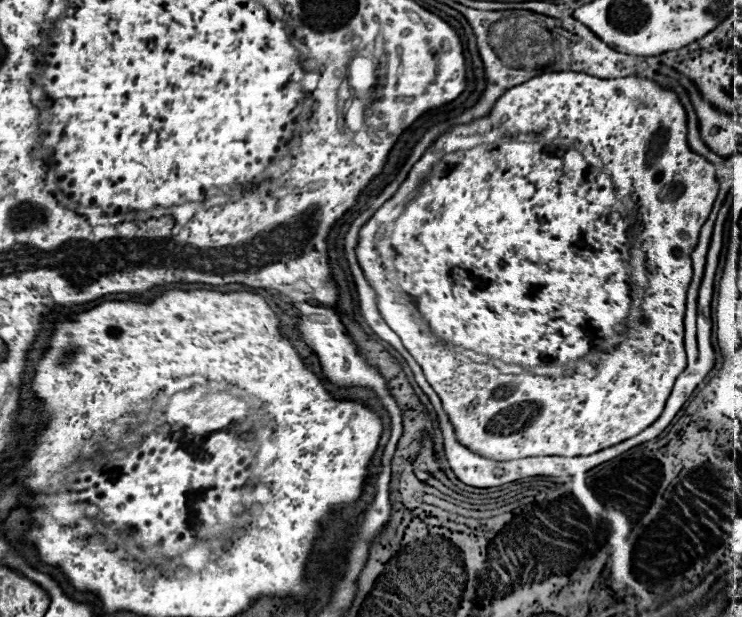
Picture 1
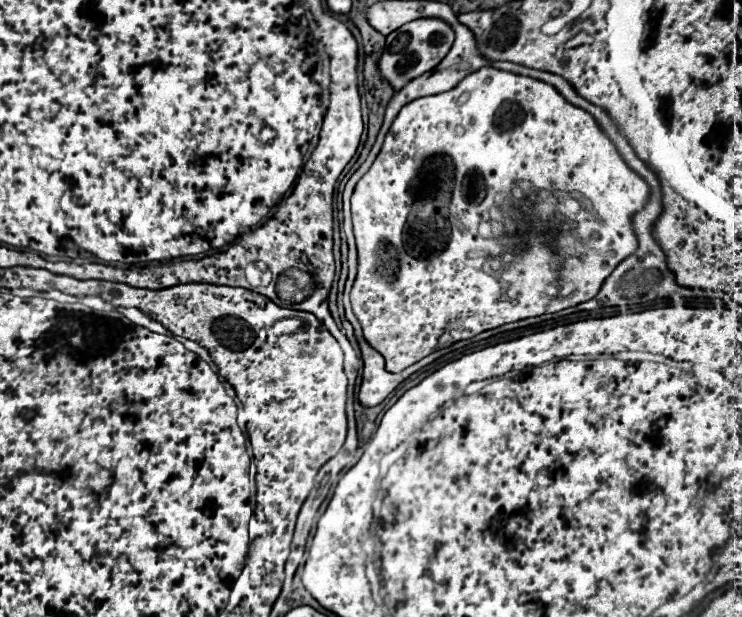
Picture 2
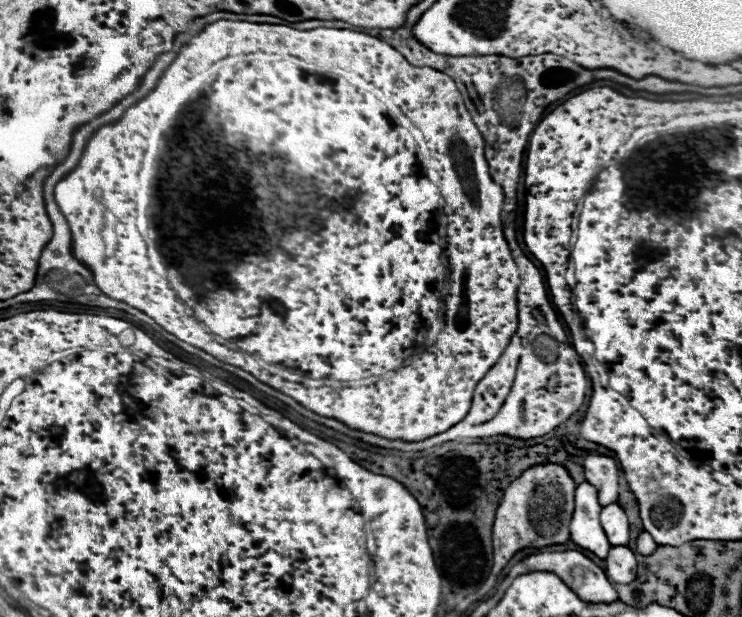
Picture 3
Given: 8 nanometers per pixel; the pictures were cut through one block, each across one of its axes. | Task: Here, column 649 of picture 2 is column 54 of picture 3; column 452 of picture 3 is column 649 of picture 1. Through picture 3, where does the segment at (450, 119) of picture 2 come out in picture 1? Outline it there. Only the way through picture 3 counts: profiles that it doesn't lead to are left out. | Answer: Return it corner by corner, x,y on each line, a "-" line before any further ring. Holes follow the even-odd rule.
546,72
546,74
540,74
540,76
520,84
520,86
506,90
506,94
494,104
490,116
480,118
466,126
454,126
446,134
442,134
434,142
434,146
420,158
420,162
414,164
408,178
400,186
398,194
392,200
388,200
360,230
358,260
360,260
368,280
372,282
372,286
378,292
378,310
380,310
382,318
400,336
402,344
408,348
408,352
422,366
426,380
442,398
442,406
444,406
450,422
454,424
456,436
462,444
468,444
470,450
474,450
480,456
488,456
492,460
494,458
496,460
514,460
514,458
524,458
524,456
588,456
602,448
614,446
622,440
628,440
628,438
640,434
652,422
656,422
664,410
664,404
670,396
676,376
686,368
682,318
684,318
686,290
692,280
690,254
694,252
694,248
698,244
696,236
700,236
700,228
712,210
716,194
718,194
716,168
702,156
690,152
690,148
686,144
686,112
674,92
664,90
658,84
654,84
652,80
646,80
640,76
602,80
602,78
578,74
578,72
-
632,250
642,252
644,268
646,268
646,276
648,276
648,286
644,290
642,304
640,304
642,320
626,320
628,310
630,310
630,298
628,298
628,278
630,276
626,274
626,266
632,258
-
412,310
414,310
414,316
420,316
420,320
426,318
424,322
428,322
432,332
422,330
418,320
412,316
-
596,332
600,332
604,336
626,334
628,338
622,344
612,346
608,352
602,352
600,354
602,360
600,360
598,368
592,366
590,362
582,362
582,364
578,364
578,370
566,378
536,376
532,372
502,374
492,362
478,364
462,354
452,352
452,344
454,344
454,346
460,346
466,350
482,352
490,358
498,358
504,362
520,362
520,356
530,356
530,350
538,350
542,358
550,358
554,362
568,362
574,358
584,358
588,354
590,342
592,342
590,336

